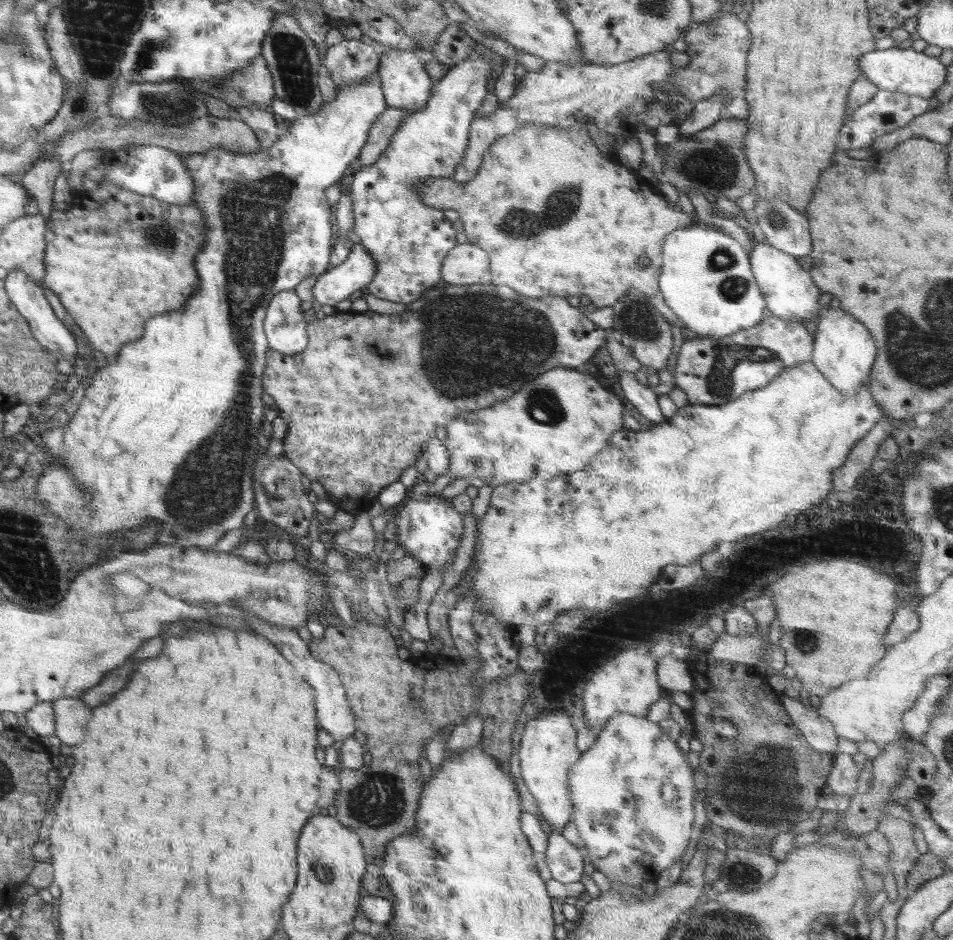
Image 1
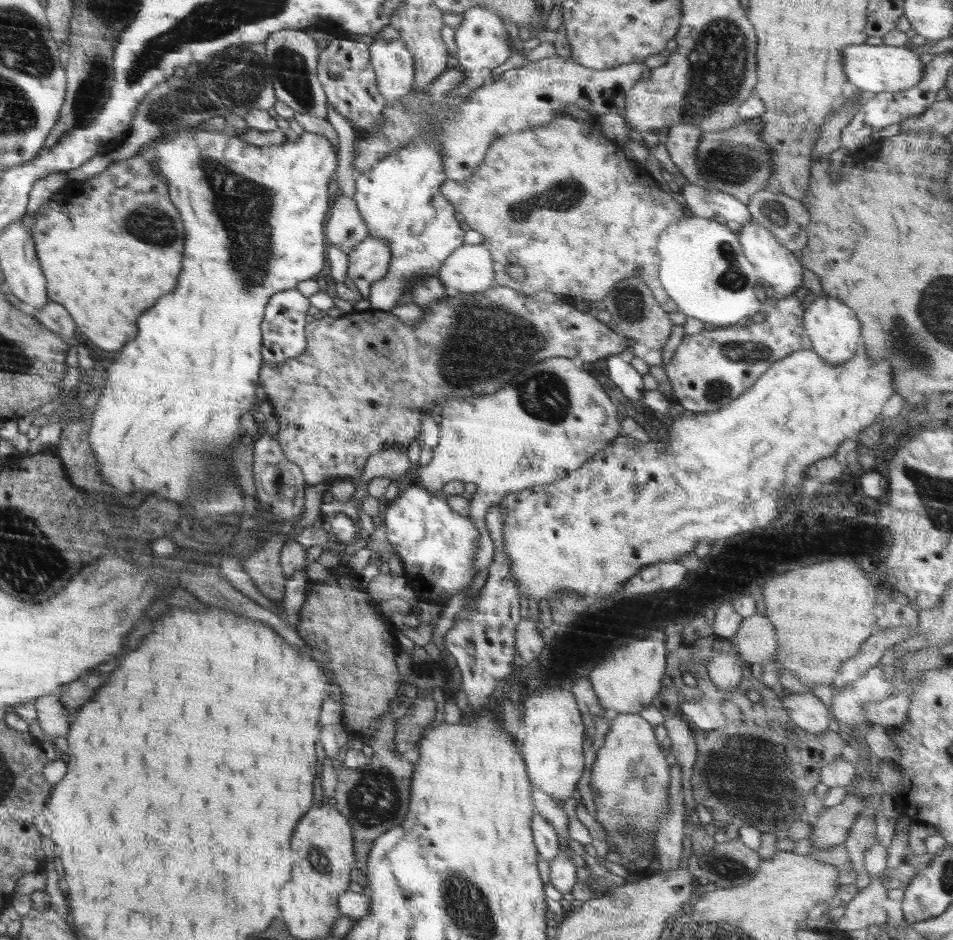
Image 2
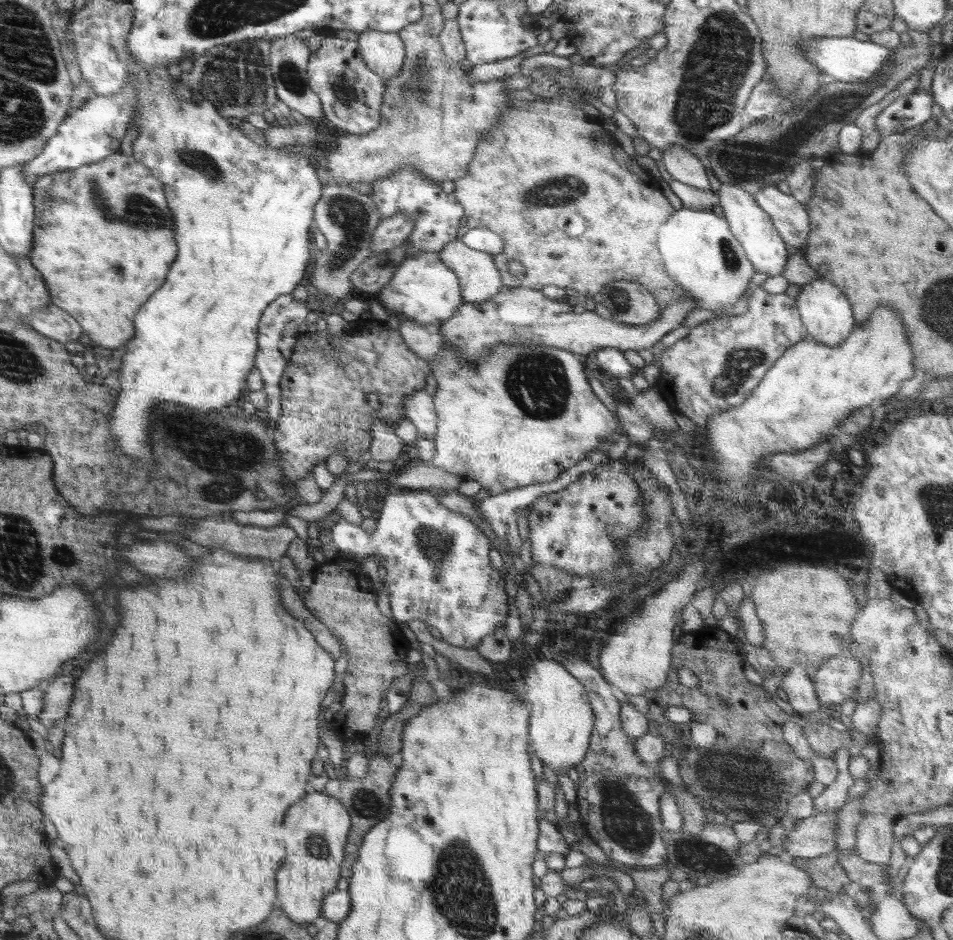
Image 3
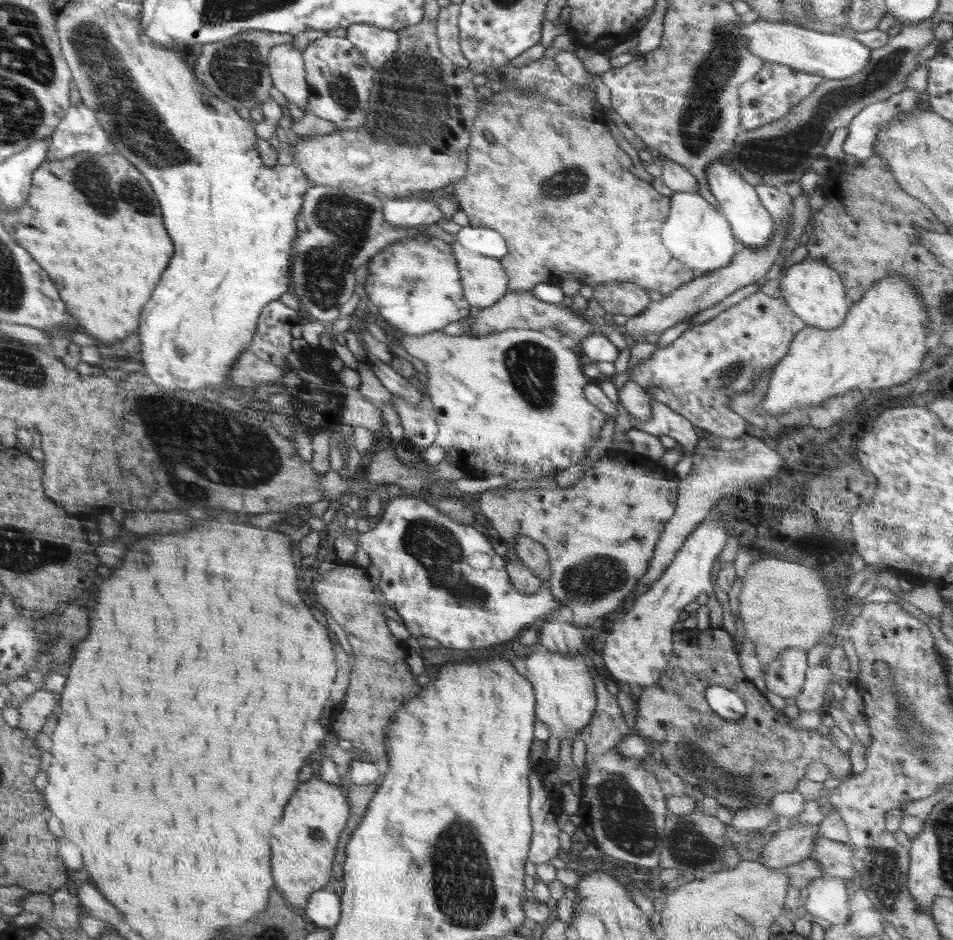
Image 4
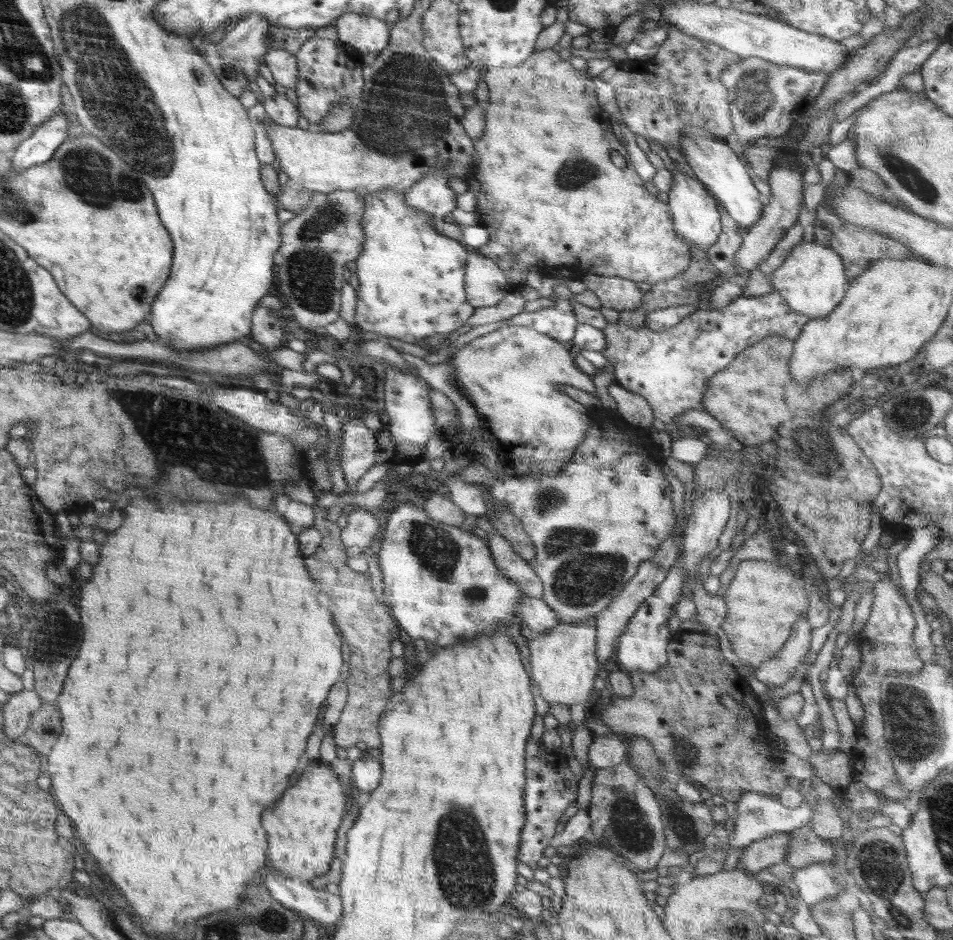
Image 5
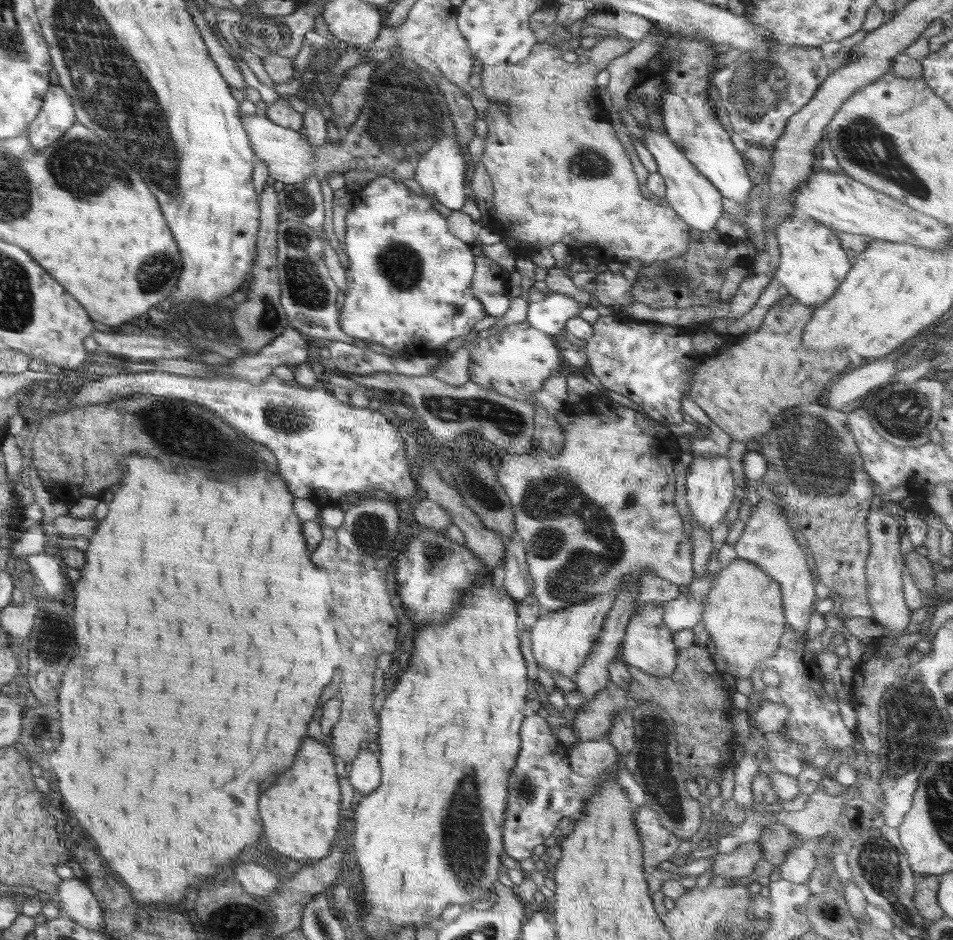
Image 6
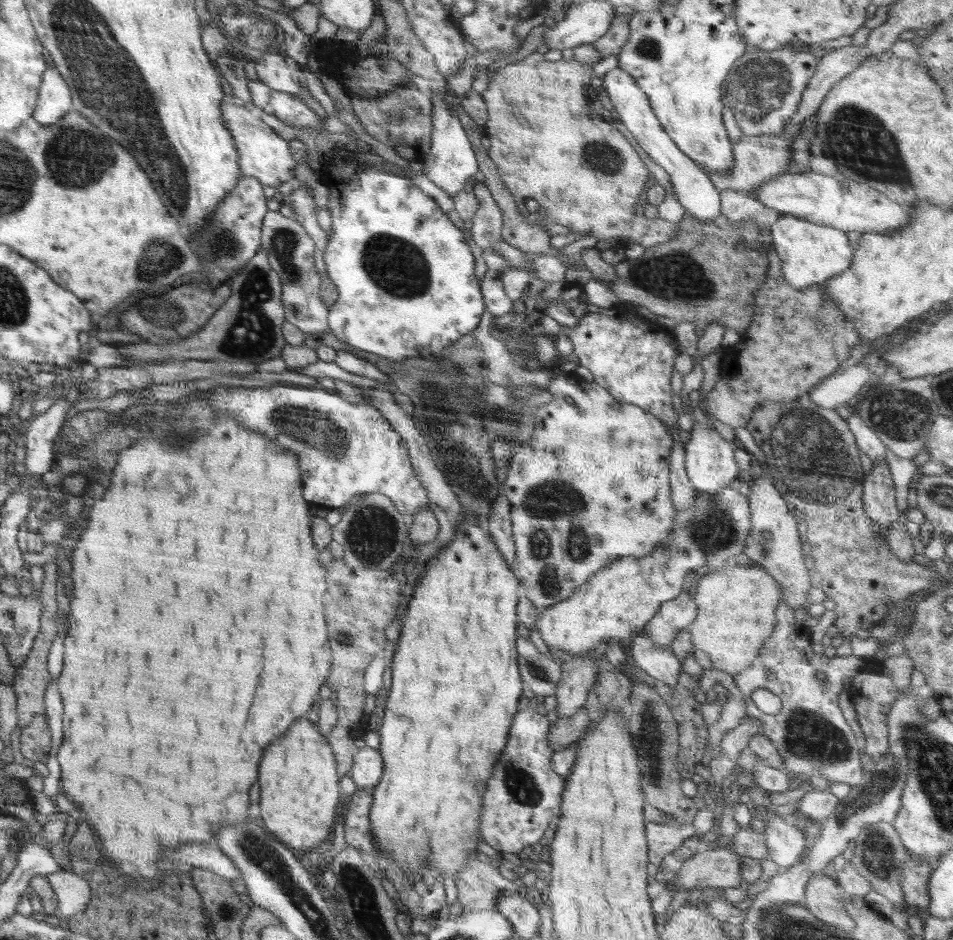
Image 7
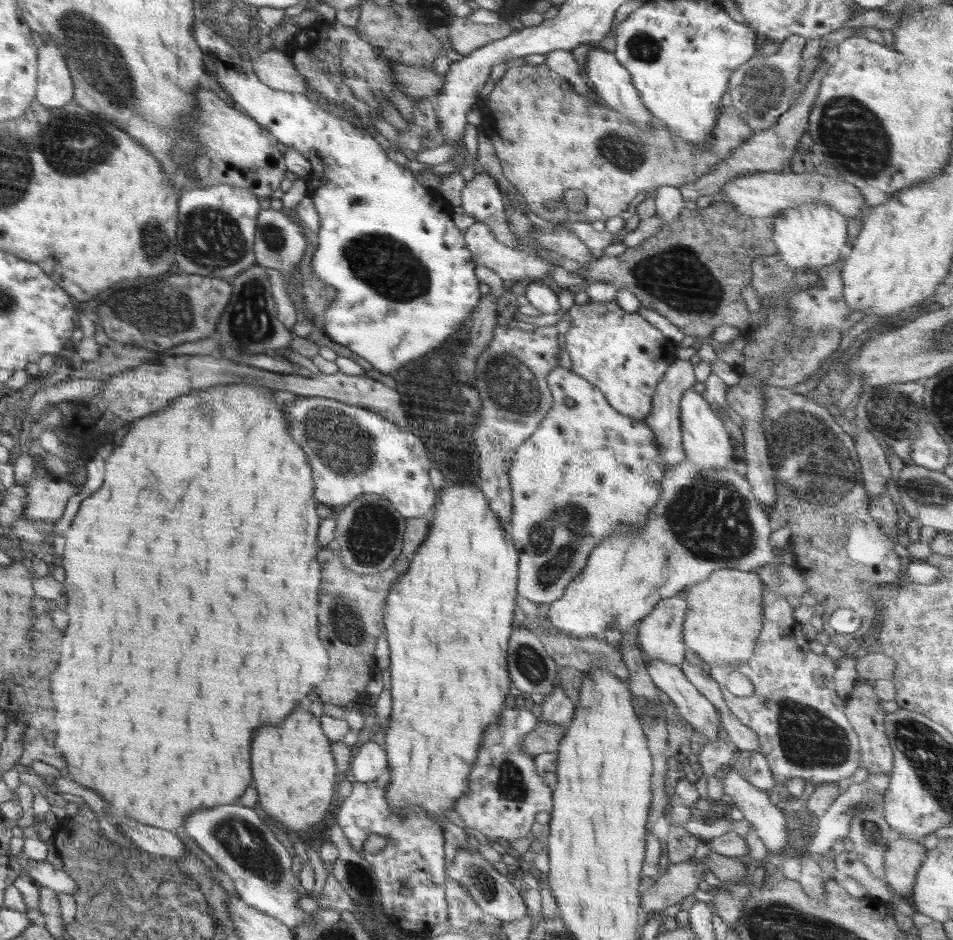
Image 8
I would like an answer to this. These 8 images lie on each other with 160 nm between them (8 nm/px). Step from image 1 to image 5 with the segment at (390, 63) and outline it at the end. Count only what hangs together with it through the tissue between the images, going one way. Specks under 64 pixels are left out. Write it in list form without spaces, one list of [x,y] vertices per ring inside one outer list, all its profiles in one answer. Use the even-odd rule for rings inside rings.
[[[344,13],[335,20],[337,38],[368,58],[376,57],[386,48],[390,25],[383,20],[356,13]]]

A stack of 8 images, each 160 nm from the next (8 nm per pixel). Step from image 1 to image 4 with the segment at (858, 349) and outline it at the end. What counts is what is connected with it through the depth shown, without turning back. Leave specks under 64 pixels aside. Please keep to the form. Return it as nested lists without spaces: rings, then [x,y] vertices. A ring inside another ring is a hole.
[[[808,256],[802,262],[786,268],[784,274],[780,273],[778,278],[781,297],[787,302],[788,308],[808,327],[832,330],[842,324],[852,301],[848,298],[842,279],[835,270]]]

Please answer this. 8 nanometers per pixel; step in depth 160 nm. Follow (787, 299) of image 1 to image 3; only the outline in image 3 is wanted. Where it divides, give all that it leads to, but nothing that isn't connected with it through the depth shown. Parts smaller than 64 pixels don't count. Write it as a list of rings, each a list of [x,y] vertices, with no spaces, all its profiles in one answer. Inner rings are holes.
[[[724,183],[716,193],[731,234],[738,239],[755,270],[769,276],[781,275],[788,260],[788,245],[772,225],[766,211],[758,206],[753,194],[747,193],[740,186]]]

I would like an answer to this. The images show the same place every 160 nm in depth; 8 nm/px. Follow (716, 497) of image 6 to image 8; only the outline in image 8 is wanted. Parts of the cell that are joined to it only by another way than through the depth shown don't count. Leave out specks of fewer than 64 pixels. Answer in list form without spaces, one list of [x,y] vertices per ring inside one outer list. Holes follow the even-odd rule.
[[[694,388],[686,390],[682,395],[679,413],[681,437],[686,458],[692,461],[698,469],[705,471],[732,467],[735,459],[732,456],[734,448],[730,444],[729,433],[723,422],[714,415],[710,405]]]

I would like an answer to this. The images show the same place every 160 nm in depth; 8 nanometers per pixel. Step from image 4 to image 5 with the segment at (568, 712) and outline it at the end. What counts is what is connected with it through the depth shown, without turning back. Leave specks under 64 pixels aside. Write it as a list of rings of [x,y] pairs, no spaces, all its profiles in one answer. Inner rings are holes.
[[[595,618],[575,623],[558,623],[552,630],[542,632],[529,641],[534,693],[542,696],[550,706],[565,705],[569,709],[579,703],[589,706],[590,692],[598,674]]]

